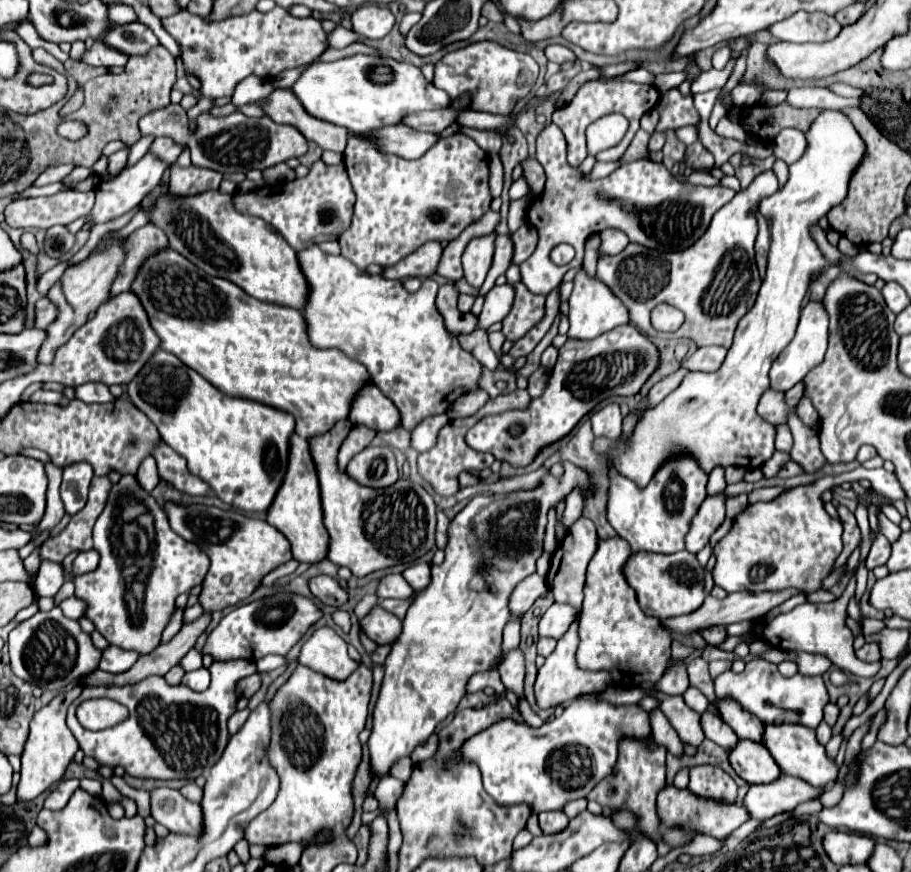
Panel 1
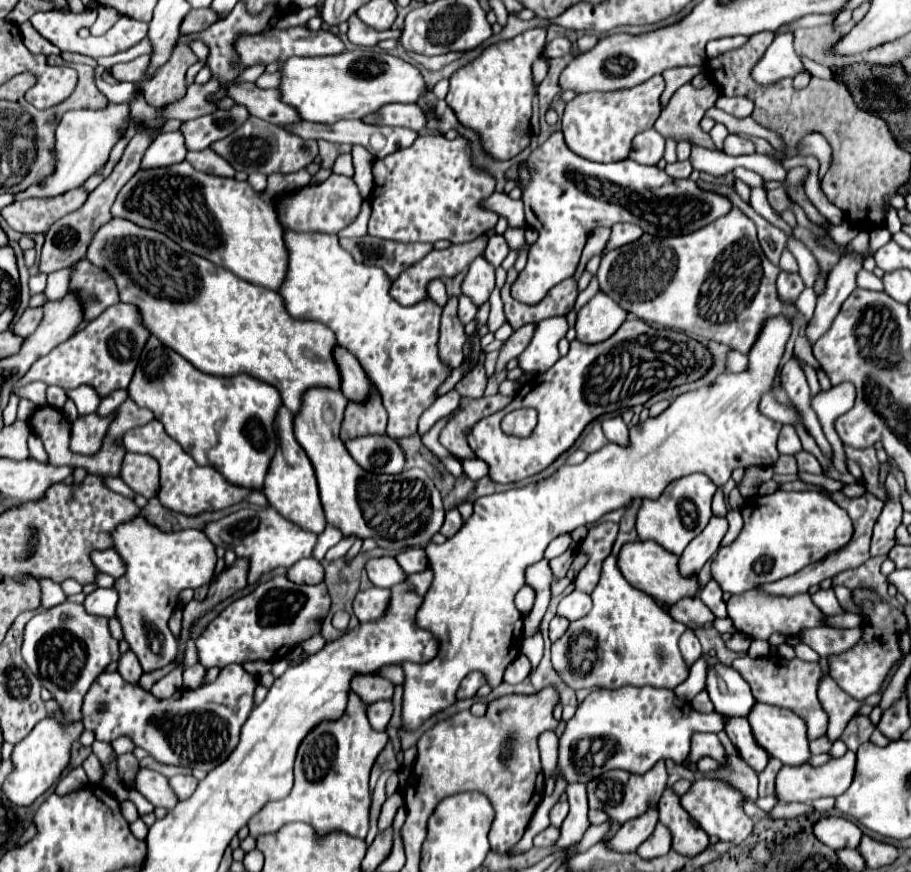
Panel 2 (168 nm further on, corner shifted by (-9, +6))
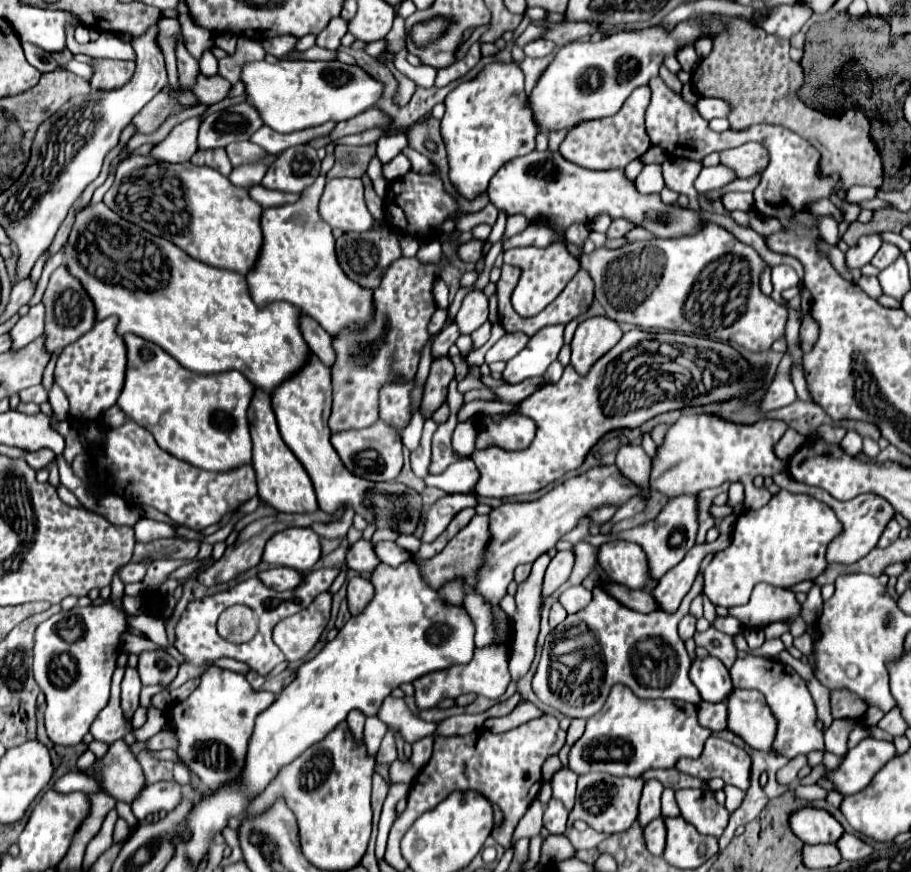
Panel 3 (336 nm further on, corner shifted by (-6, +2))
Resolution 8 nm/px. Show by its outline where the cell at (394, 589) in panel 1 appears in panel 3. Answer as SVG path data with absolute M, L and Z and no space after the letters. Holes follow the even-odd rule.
M359 539L349 551L347 551L347 567L355 569L359 573L373 573L379 565L379 557L375 555L375 549L369 541Z

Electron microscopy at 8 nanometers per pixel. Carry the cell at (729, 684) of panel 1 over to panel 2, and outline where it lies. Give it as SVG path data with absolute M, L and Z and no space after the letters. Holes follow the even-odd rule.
M742 655L732 663L732 667L750 685L752 695L754 695L756 701L776 705L776 707L784 707L784 709L794 711L798 717L804 717L806 729L808 729L808 741L814 741L814 739L818 739L826 733L828 717L822 711L822 705L820 705L818 695L816 695L818 681L822 677L822 669L820 669L818 663L808 663L808 661L802 661L798 657L788 661L780 655L778 657L768 655L768 657L760 657L760 659L752 659L748 655Z

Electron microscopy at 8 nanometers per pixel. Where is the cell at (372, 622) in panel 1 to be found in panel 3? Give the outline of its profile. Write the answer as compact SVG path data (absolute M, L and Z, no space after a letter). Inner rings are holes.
M355 577L349 579L347 583L347 601L349 601L349 611L351 615L357 615L365 609L365 605L369 605L369 601L375 595L375 587L371 585L371 581Z

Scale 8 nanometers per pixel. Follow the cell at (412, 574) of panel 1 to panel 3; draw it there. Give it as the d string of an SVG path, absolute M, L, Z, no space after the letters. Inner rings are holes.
M391 541L377 543L377 545L375 545L375 553L377 553L377 557L379 557L383 563L387 563L387 565L391 565L391 567L399 567L399 565L403 565L405 561L411 559L411 553L409 553L409 551L393 545Z

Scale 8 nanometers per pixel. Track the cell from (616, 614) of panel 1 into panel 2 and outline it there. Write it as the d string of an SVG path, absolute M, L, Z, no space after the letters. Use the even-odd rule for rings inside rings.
M610 555L604 561L602 577L592 591L594 607L592 611L572 621L566 635L562 635L558 641L552 643L552 667L560 675L560 679L574 691L578 689L618 689L622 685L650 685L650 687L664 687L664 689L676 689L682 681L686 681L690 667L684 665L684 657L678 649L678 639L686 631L684 623L674 621L660 605L646 593L634 589L618 571L616 557Z

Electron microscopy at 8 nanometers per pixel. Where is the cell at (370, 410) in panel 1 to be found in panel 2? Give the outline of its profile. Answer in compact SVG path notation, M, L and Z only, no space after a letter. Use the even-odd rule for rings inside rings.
M336 345L336 365L340 365L340 391L350 401L364 401L372 391L372 381L364 373L362 365L348 353L348 349Z

